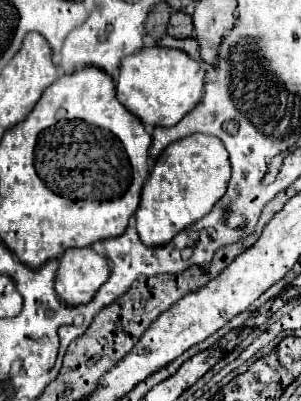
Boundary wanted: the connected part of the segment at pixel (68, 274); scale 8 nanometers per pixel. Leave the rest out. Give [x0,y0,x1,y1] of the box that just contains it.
[55,246,109,306]

